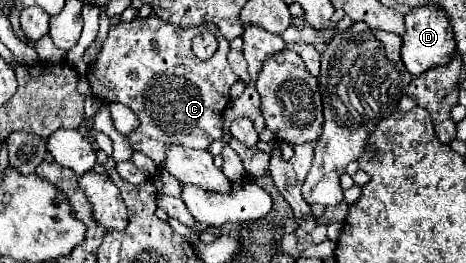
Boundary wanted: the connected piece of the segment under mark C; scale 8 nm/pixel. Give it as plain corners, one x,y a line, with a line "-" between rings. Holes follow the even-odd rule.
158,16
134,18
132,22
120,22
116,26
110,26
110,32
102,42
102,52
98,60
88,68
86,76
94,96
120,102
132,112
136,112
136,116
140,118
140,130
128,134
128,140
136,152
142,152
156,164
160,164
164,162
164,148
168,146
208,148
210,142
222,138
222,112
230,102
230,86
238,80
226,60
228,50
230,42
220,34
216,24
180,28
164,22
-
200,32
212,32
218,38
220,48
210,60
198,60
192,52
192,38

